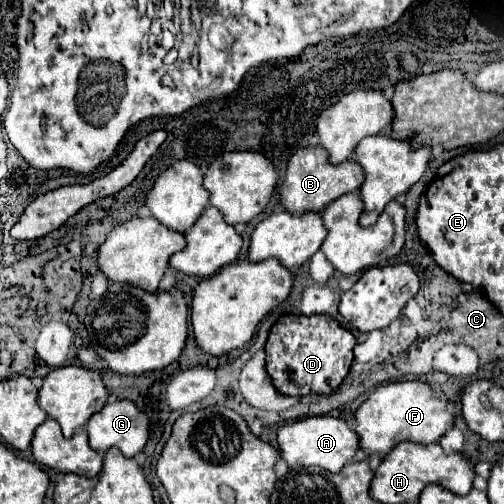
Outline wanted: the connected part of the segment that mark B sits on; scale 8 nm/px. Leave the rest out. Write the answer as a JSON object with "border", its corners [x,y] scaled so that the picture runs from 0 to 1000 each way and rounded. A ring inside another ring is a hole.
{"border":[[[617,290],[593,298],[569,329],[565,341],[565,361],[558,365],[558,405],[573,421],[605,421],[605,417],[625,417],[637,421],[645,417],[649,405],[669,397],[681,385],[708,381],[720,365],[720,333],[704,317],[688,317],[681,325],[657,325],[649,321],[649,298],[637,290]]]}

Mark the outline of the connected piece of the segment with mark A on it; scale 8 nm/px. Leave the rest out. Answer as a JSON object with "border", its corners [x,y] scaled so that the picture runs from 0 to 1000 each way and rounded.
{"border":[[[617,825],[617,829],[569,837],[554,845],[550,857],[558,909],[573,921],[573,929],[633,925],[653,937],[673,937],[688,917],[700,913],[700,905],[712,893],[708,873],[712,873],[708,861],[688,845],[688,837],[661,825]]]}

